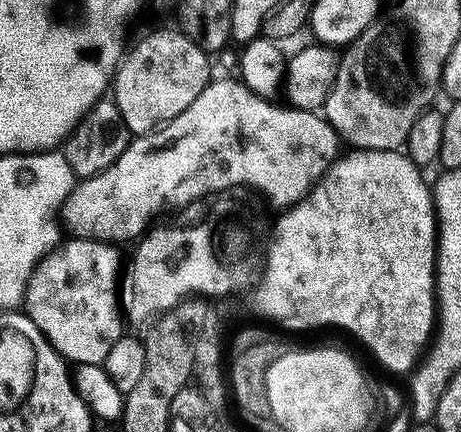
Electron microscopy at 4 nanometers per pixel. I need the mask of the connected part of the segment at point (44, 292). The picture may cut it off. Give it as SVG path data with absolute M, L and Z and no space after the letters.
M71 238L68 241L68 244L63 242L52 247L51 251L31 271L27 292L23 296L25 314L65 361L75 366L83 363L102 365L113 342L117 342L125 332L123 328L125 320L121 315L121 300L117 295L117 285L121 280L119 252L115 249L118 247L114 243L101 240Z

